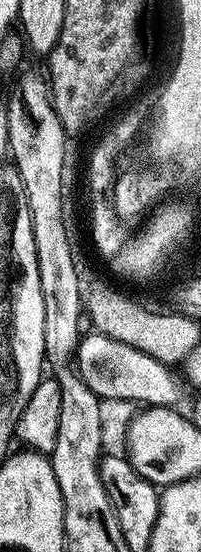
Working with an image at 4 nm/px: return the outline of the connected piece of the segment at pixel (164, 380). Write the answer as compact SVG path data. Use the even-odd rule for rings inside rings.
M97 333L83 334L78 340L76 366L84 385L96 393L99 400L131 399L138 405L151 407L169 407L177 404L178 383L167 364L148 357L148 353L140 353L140 349L132 349L132 345L124 345L124 341L112 341L112 337Z

